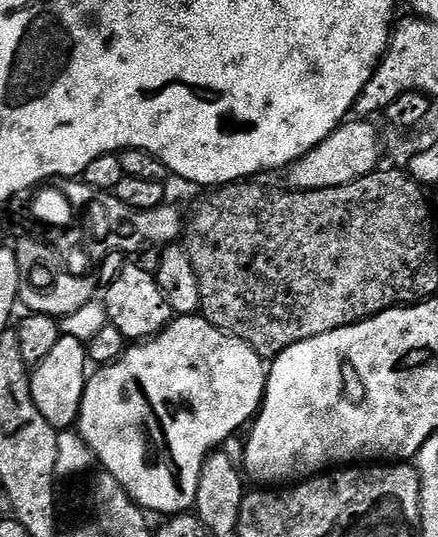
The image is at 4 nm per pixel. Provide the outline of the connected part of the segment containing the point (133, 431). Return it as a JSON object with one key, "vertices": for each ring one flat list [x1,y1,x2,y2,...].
{"vertices":[[202,315,175,316,163,331,144,339,142,342,135,342,128,346,112,364,102,365,98,370,90,373,85,394,81,402,79,411,79,422,77,431,82,436,83,441,91,447,96,461,107,471,121,482,121,486,131,499,140,508,148,513,164,512,164,517,170,518,176,514,187,514,195,507,197,498,197,486,201,482,201,466,207,461,207,457,216,451,239,427,250,425,254,421,258,411,263,406,263,394,267,391,268,365,264,357,258,356,253,349,245,342,241,342,236,336,229,336,227,333,217,330,210,322,203,319]]}

